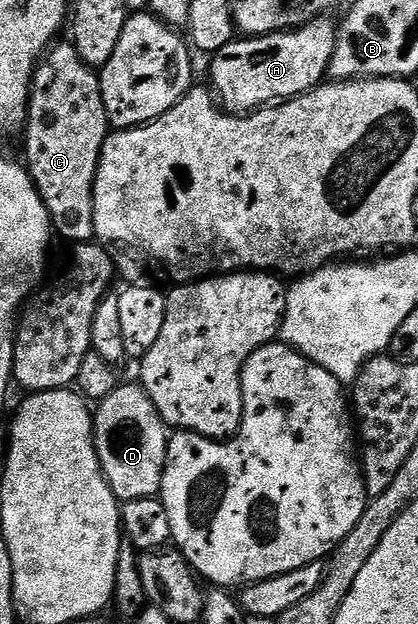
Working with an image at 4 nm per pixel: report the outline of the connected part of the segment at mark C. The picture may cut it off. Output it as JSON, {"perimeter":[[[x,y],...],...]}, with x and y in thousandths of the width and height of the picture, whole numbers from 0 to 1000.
{"perimeter":[[[132,67],[105,83],[74,127],[74,152],[65,155],[65,277],[79,285],[98,317],[122,345],[122,362],[172,393],[206,391],[230,383],[227,351],[222,349],[222,311],[227,287],[237,271],[237,255],[261,216],[256,178],[242,157],[237,115],[184,87],[177,71]]]}

